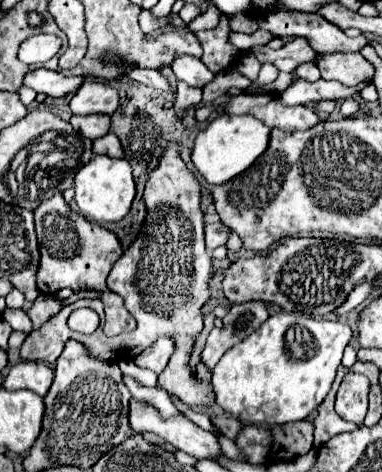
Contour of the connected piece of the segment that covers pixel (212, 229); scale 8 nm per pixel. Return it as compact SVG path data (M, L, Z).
M222 222L206 224L206 228L204 228L204 240L206 240L208 252L212 252L214 248L226 244L226 240L228 240L228 228Z

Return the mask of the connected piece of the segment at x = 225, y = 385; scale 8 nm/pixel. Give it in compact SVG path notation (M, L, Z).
M296 312L272 314L214 366L216 404L248 424L274 426L306 420L330 392L350 338L352 328L344 322L314 320Z

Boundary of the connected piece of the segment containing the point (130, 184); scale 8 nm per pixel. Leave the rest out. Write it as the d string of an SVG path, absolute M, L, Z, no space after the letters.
M94 156L86 166L78 170L74 176L74 190L76 190L76 204L80 212L90 218L92 222L118 222L122 220L136 194L136 186L132 180L132 168L128 160L108 158L108 156Z

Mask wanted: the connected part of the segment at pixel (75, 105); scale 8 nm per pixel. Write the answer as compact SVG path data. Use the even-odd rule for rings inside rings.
M84 82L84 88L80 88L72 100L70 100L72 114L112 114L118 108L118 92L100 82ZM96 106L108 106L108 108L96 108Z

